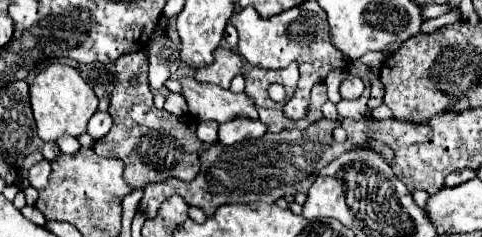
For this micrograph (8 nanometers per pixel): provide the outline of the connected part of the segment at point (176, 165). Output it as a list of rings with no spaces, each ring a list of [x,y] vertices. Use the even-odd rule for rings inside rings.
[[[143,52],[125,54],[115,62],[117,86],[111,92],[109,114],[113,118],[113,128],[101,140],[95,140],[91,150],[97,156],[119,158],[125,162],[125,180],[143,188],[153,182],[163,182],[169,176],[179,180],[193,180],[199,170],[199,148],[201,142],[195,136],[197,120],[189,114],[173,116],[167,110],[157,110],[153,106],[153,92],[147,84],[147,56]],[[131,80],[137,80],[133,86]]]

